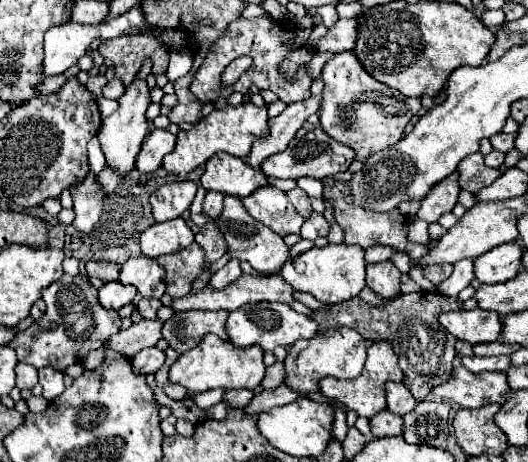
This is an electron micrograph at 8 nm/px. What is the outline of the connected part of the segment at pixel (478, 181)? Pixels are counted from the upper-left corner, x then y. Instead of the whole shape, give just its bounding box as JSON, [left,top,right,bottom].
[458,151,502,193]

